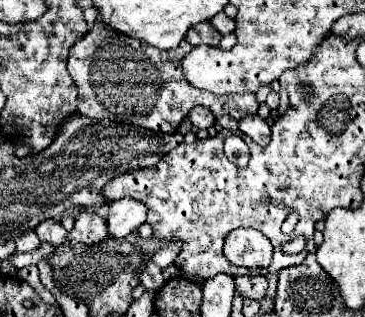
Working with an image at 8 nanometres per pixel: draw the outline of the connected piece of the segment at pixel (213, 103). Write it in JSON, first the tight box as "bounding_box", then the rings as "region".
{"bounding_box":[67,17,259,133],"region":[[[97,17],[97,21],[95,21],[95,25],[93,25],[93,29],[81,39],[81,41],[77,41],[75,45],[73,45],[73,49],[69,51],[69,63],[67,63],[67,69],[69,69],[69,75],[73,77],[73,81],[75,81],[75,85],[77,85],[77,89],[79,89],[79,97],[77,97],[77,109],[79,109],[79,113],[81,115],[87,115],[87,117],[97,117],[97,119],[115,119],[115,121],[119,121],[119,123],[133,123],[133,125],[139,125],[139,127],[145,127],[145,129],[151,129],[151,131],[163,131],[163,133],[175,133],[177,131],[177,127],[181,125],[181,121],[187,117],[187,113],[191,111],[191,107],[195,107],[195,105],[203,105],[203,107],[209,107],[211,111],[213,111],[213,115],[215,117],[221,117],[221,115],[229,115],[229,117],[233,117],[233,119],[243,119],[243,117],[247,117],[247,115],[255,115],[257,113],[257,109],[259,109],[259,103],[255,101],[255,95],[253,93],[245,93],[245,95],[213,95],[213,93],[209,93],[209,91],[201,91],[201,89],[197,89],[197,87],[193,87],[187,79],[185,79],[185,75],[183,75],[183,69],[181,69],[181,57],[185,57],[191,49],[195,49],[197,45],[201,45],[201,43],[207,43],[207,45],[217,45],[219,43],[219,39],[221,39],[221,35],[219,35],[219,31],[211,25],[211,23],[201,23],[201,25],[197,25],[197,27],[193,27],[193,29],[189,29],[189,33],[187,33],[187,37],[185,37],[185,41],[181,41],[181,45],[177,47],[177,49],[171,49],[171,51],[159,51],[159,49],[155,49],[155,47],[151,47],[151,45],[147,45],[147,43],[141,43],[141,41],[137,41],[135,37],[129,37],[129,35],[121,35],[121,33],[117,33],[117,31],[113,31],[113,29],[107,29],[107,25],[105,23],[101,23],[99,21],[99,17]]]}

